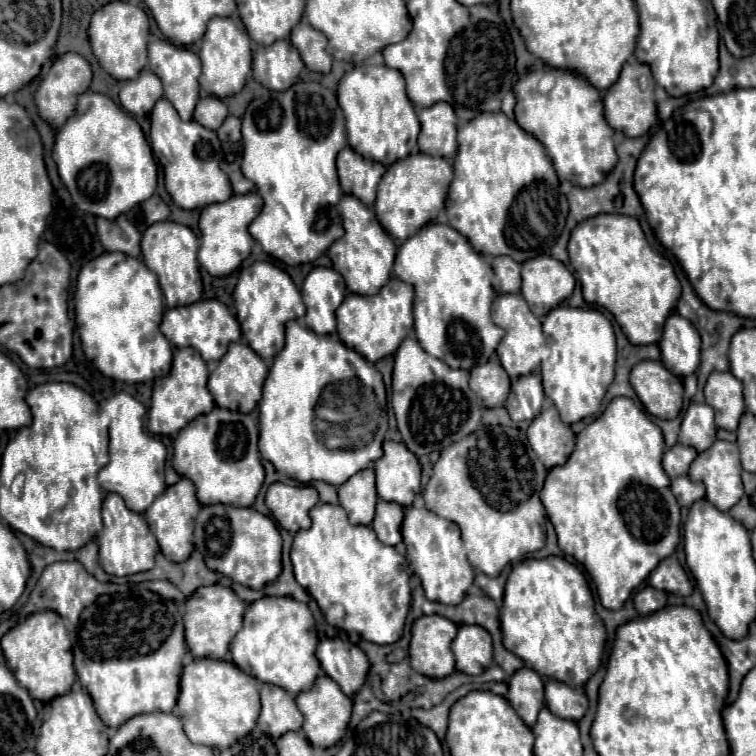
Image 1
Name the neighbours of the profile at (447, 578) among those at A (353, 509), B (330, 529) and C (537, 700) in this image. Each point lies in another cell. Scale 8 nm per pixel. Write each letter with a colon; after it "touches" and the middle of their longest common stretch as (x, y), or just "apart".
A: apart
B: touches (408, 563)
C: apart

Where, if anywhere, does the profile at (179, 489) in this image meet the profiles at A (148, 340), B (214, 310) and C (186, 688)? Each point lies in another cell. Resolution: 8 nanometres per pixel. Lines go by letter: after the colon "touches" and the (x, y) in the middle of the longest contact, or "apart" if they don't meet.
A: apart
B: apart
C: apart

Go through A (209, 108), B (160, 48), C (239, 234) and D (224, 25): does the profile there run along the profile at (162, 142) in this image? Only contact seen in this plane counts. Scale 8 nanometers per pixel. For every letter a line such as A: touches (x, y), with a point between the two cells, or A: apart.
A: touches (203, 125)
B: touches (176, 109)
C: touches (218, 202)
D: apart

